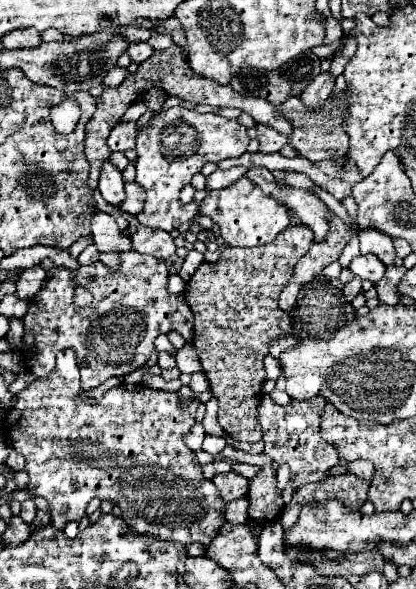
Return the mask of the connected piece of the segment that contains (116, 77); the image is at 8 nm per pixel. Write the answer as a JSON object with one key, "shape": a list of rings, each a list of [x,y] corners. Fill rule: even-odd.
{"shape":[[[115,67],[113,71],[109,71],[107,75],[105,75],[105,79],[103,79],[103,83],[107,85],[107,87],[117,87],[117,85],[121,85],[123,83],[123,79],[129,75],[129,71],[127,69],[123,69],[123,67]]]}

